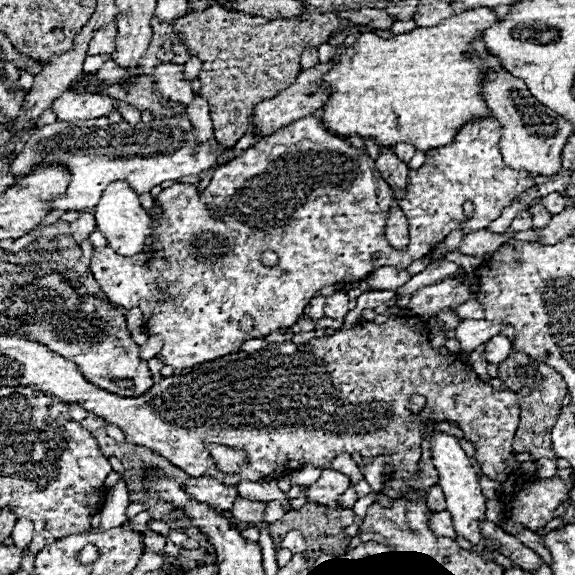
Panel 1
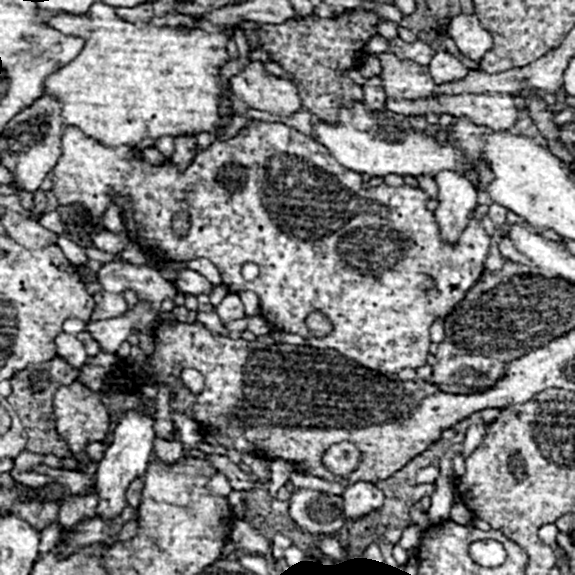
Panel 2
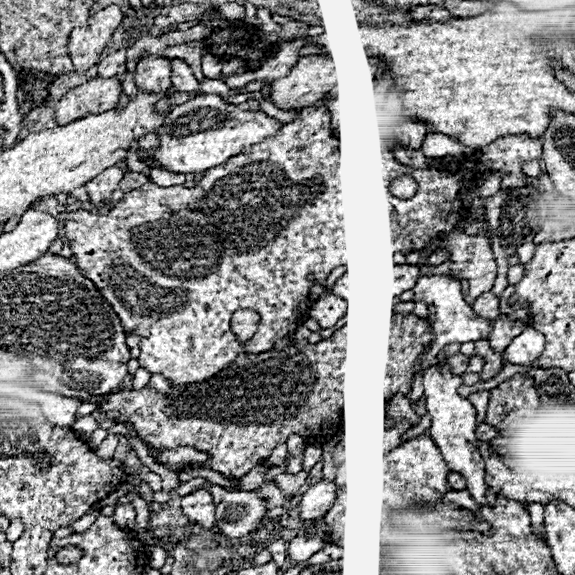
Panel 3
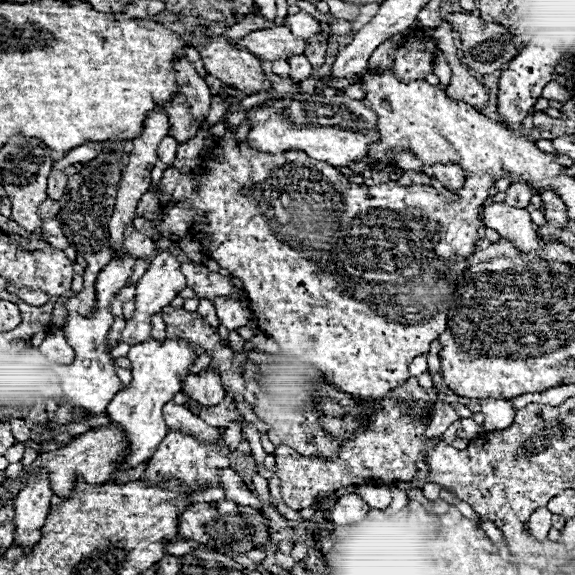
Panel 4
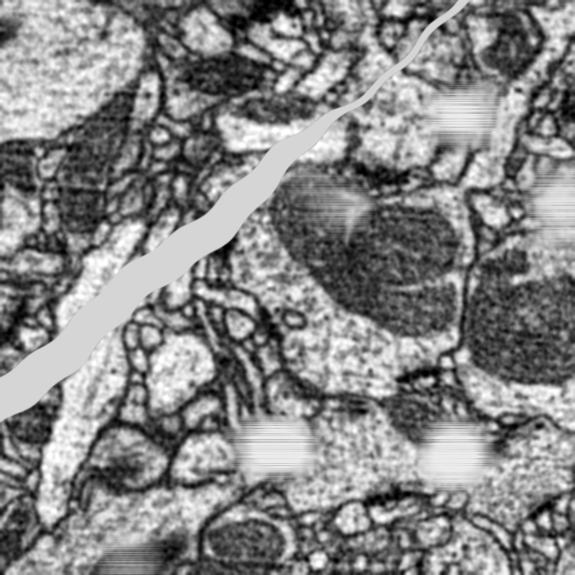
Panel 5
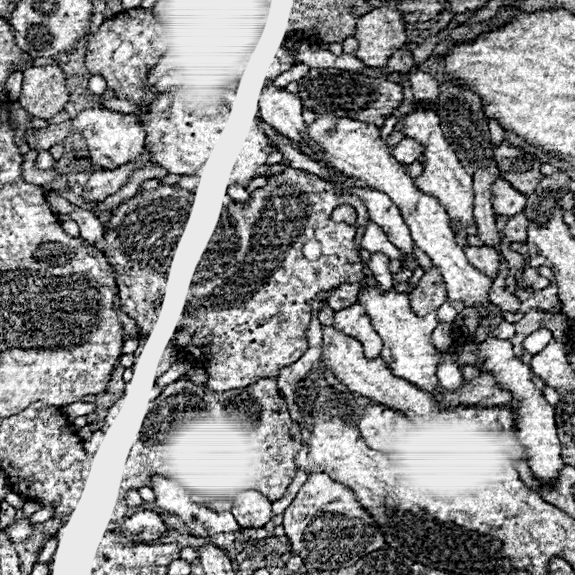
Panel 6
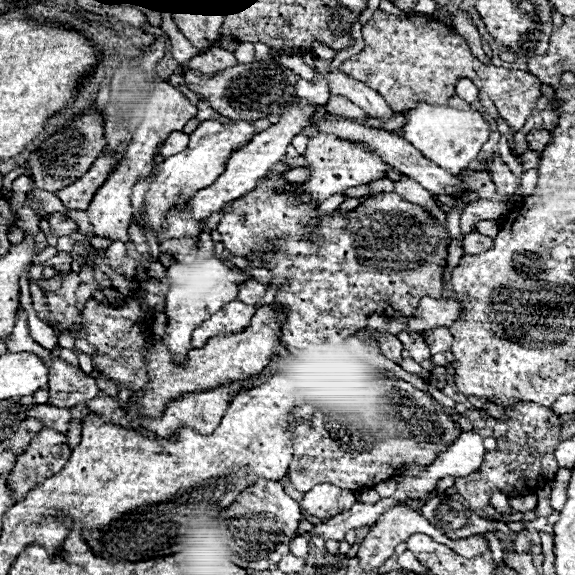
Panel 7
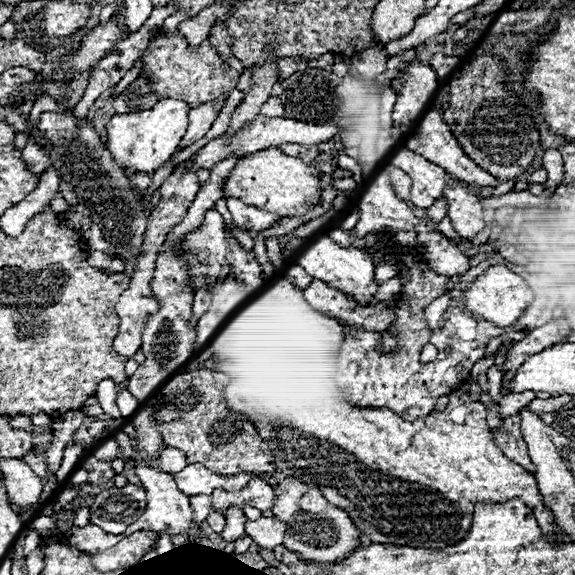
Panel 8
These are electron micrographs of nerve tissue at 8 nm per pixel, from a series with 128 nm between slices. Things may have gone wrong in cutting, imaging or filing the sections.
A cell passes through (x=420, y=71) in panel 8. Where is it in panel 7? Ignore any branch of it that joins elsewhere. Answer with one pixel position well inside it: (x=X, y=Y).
(x=167, y=111)

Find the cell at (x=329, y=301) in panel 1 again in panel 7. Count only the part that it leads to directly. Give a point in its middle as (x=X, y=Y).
(x=235, y=316)

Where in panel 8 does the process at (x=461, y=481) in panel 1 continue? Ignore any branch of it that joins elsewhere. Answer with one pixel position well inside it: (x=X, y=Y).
(x=350, y=269)

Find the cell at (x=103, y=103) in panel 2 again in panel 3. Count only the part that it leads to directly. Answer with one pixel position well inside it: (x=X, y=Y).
(x=478, y=79)

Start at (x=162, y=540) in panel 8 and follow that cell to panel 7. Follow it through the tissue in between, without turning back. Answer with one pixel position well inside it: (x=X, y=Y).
(x=409, y=562)

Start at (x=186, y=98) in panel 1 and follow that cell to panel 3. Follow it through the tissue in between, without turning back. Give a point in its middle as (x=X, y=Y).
(x=153, y=75)

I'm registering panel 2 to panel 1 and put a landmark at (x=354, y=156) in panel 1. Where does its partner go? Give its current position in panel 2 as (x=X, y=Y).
(x=220, y=156)

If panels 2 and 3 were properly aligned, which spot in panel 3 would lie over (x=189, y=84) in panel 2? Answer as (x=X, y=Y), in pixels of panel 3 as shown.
(x=402, y=82)

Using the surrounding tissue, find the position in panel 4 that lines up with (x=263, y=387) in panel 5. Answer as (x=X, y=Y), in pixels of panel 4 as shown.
(x=255, y=377)

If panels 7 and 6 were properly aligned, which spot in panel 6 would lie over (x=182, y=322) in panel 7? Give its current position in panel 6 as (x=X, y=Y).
(x=402, y=325)

